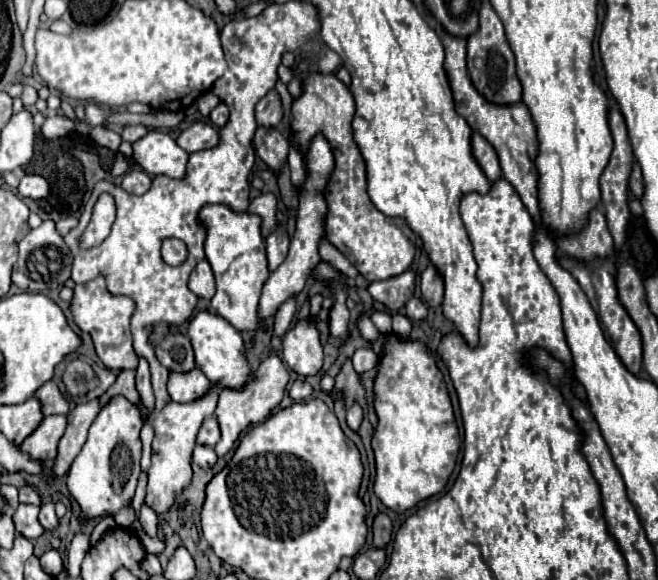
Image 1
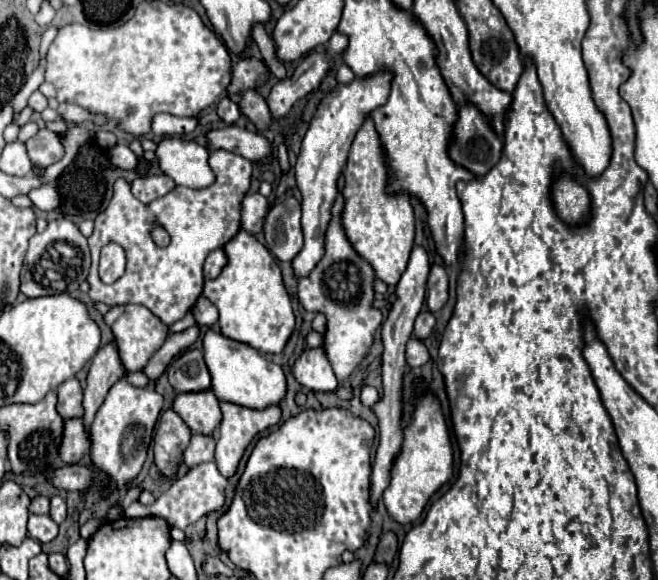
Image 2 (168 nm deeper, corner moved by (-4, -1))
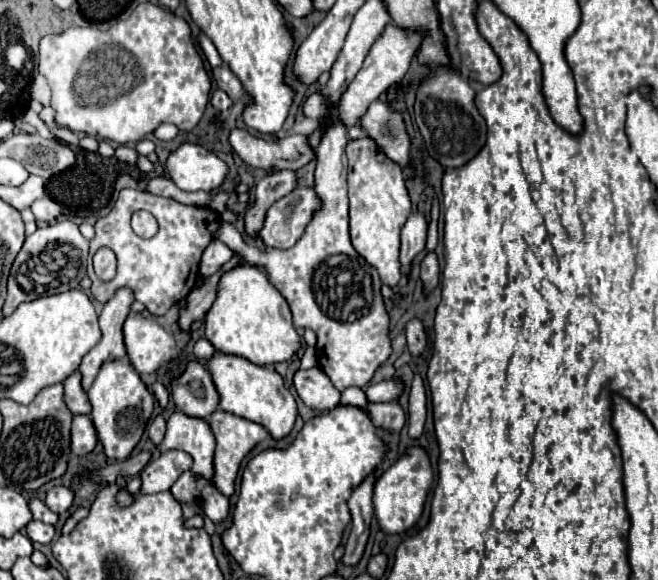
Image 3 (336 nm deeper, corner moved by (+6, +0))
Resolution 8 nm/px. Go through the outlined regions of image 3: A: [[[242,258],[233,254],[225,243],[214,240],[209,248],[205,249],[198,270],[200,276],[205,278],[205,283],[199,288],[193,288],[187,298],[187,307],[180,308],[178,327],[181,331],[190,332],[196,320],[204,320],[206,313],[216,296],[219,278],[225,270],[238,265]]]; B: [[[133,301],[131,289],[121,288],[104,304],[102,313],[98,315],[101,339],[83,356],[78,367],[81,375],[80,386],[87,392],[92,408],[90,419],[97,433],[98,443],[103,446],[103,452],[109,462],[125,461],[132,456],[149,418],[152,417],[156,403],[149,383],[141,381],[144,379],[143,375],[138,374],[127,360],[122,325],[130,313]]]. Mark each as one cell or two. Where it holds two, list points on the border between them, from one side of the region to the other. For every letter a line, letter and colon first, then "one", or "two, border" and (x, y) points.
A: two, border (234, 255), (213, 274), (205, 278)
B: two, border (126, 359), (108, 360), (98, 370), (87, 392)

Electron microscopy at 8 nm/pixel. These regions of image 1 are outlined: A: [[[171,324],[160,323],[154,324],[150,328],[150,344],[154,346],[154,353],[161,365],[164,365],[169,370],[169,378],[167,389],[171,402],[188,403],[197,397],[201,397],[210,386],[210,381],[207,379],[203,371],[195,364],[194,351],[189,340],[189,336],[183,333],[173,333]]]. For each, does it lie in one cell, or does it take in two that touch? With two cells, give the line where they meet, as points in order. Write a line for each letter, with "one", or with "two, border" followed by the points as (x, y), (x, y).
A: two, border (195, 364), (188, 371), (170, 372)

